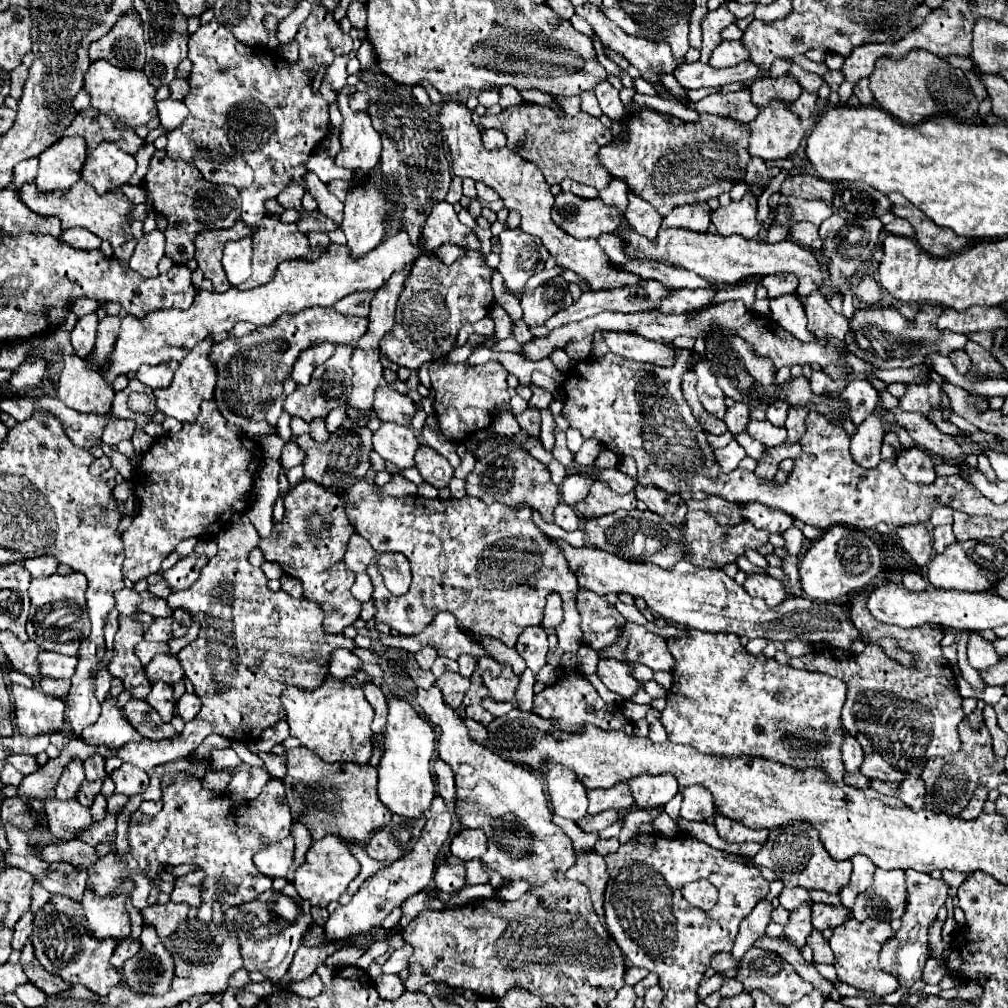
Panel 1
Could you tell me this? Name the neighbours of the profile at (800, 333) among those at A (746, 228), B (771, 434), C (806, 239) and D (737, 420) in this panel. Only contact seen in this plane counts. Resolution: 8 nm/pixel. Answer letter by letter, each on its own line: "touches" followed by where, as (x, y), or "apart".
A: apart
B: apart
C: apart
D: apart

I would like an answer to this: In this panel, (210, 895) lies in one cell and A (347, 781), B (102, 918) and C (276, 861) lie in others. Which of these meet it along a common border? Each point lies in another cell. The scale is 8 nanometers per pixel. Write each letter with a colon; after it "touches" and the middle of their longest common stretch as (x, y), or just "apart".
A: touches (287, 800)
B: touches (108, 895)
C: touches (258, 850)

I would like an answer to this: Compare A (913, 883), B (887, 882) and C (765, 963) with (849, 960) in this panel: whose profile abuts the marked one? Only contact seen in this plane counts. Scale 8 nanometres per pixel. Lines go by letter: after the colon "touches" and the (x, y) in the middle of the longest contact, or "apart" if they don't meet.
A: touches (881, 965)
B: touches (870, 918)
C: apart

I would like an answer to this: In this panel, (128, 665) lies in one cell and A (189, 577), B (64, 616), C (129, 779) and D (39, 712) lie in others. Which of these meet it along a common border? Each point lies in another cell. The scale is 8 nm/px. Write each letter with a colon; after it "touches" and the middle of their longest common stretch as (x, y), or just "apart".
A: apart
B: apart
C: apart
D: apart

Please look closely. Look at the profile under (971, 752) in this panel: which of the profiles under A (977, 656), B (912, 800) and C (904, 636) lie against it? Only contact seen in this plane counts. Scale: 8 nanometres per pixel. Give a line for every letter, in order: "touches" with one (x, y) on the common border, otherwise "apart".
A: apart
B: touches (925, 791)
C: touches (951, 753)

